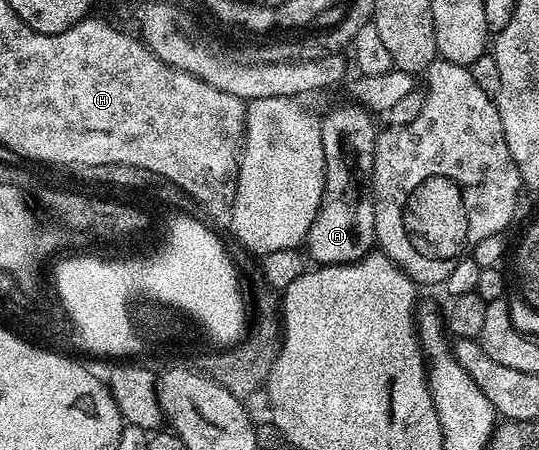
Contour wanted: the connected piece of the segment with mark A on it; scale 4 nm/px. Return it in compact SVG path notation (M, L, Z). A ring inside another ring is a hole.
M352 105L337 106L334 110L327 111L325 119L322 117L319 122L323 140L323 156L325 157L325 183L323 184L323 196L319 199L317 219L311 224L303 243L308 257L312 261L314 258L314 263L317 266L338 266L348 262L358 262L374 249L377 241L371 179L373 176L373 153L379 126L373 123L374 115L364 106Z

